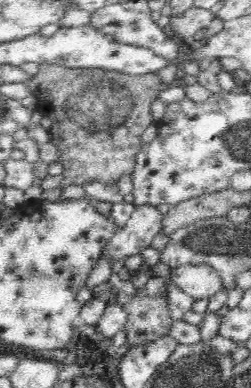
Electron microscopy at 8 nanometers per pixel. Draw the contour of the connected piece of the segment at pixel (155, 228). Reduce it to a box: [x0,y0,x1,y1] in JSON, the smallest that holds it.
[101,204,163,265]

